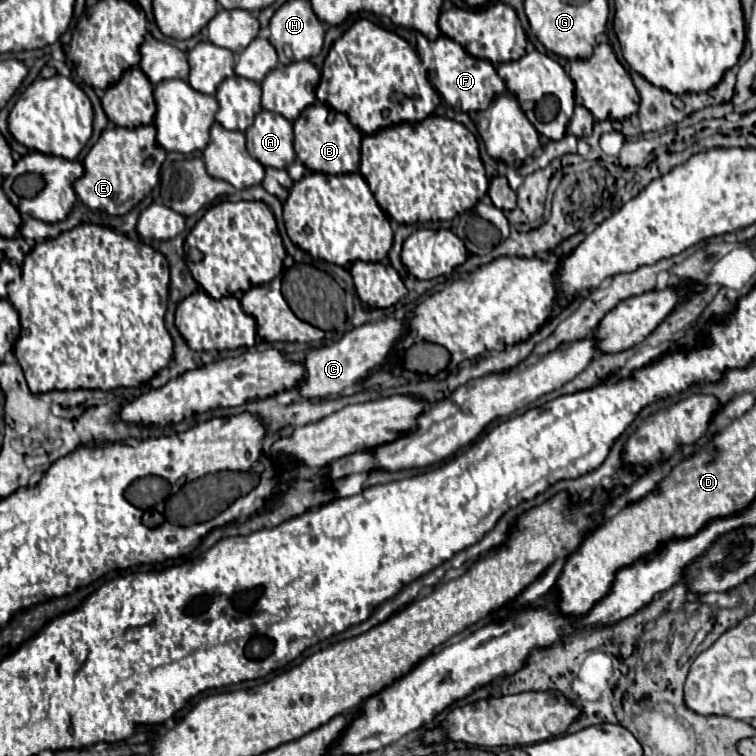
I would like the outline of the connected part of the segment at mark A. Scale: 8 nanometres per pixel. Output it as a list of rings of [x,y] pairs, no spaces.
[[[262,110],[246,130],[246,140],[250,154],[266,168],[286,168],[296,158],[292,122],[276,112]]]

